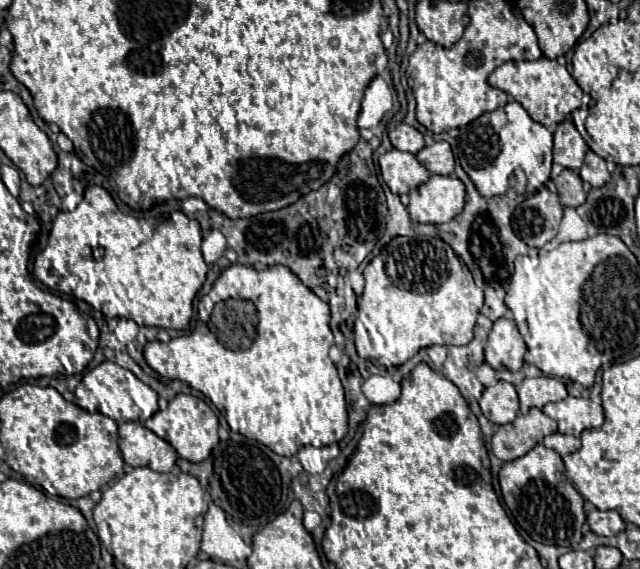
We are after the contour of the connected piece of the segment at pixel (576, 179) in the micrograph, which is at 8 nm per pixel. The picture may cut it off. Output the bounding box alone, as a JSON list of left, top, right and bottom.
[554,170,586,206]

